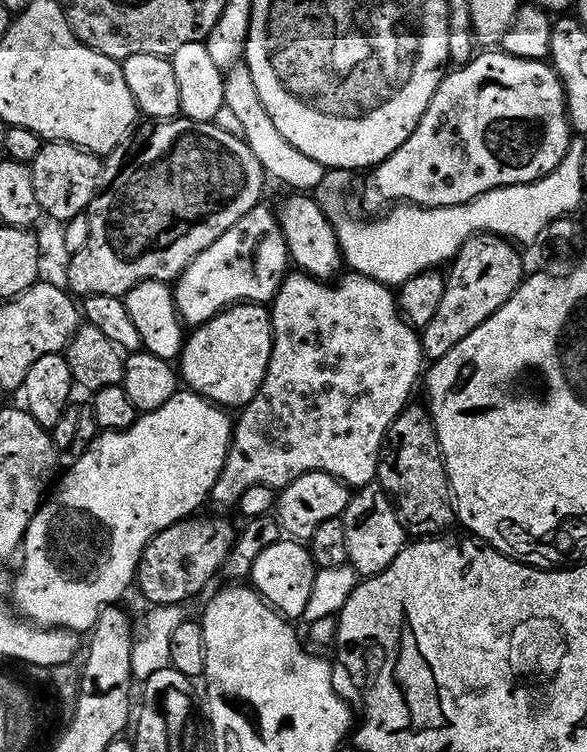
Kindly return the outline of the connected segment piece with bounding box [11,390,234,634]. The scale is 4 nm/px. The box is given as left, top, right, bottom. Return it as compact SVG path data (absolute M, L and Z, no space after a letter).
M178 390L168 399L165 404L158 406L158 410L145 412L137 415L136 421L125 428L122 432L101 431L100 436L96 436L88 444L88 449L73 462L68 468L68 473L64 477L59 477L58 483L51 489L50 495L41 503L40 509L34 514L30 526L26 526L24 543L20 546L18 553L20 569L16 572L16 577L12 580L12 604L11 607L25 621L31 622L36 626L46 628L66 628L69 632L77 634L87 633L94 625L98 614L103 608L115 605L116 600L129 587L133 587L136 579L136 567L140 561L142 550L150 542L152 536L157 536L166 526L176 524L195 513L196 508L203 500L209 499L212 487L216 479L220 477L220 472L224 468L224 459L228 453L228 447L232 441L232 429L234 420L231 415L220 405L212 403L204 396L191 390Z

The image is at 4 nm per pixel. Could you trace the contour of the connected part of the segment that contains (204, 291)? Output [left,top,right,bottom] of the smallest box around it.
[171,203,290,326]

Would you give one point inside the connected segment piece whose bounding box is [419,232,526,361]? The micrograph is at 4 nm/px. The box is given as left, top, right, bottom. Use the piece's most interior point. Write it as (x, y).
(486, 270)

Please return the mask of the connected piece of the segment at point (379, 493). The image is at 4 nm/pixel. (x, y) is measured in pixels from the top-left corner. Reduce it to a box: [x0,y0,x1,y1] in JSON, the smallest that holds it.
[342,482,406,577]

